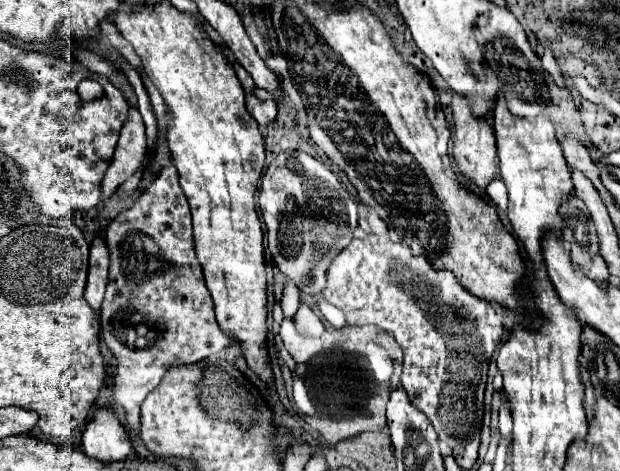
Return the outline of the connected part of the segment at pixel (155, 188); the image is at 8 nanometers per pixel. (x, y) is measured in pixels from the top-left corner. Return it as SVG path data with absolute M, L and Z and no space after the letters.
M172 158L158 174L152 186L126 210L122 210L106 228L106 244L110 250L108 286L102 302L102 336L112 350L118 370L112 386L112 400L126 411L126 425L140 436L140 404L162 380L164 372L172 364L192 364L208 358L234 342L232 334L222 332L214 318L214 304L204 284L204 272L194 252L192 216L186 196L178 182L176 166Z

